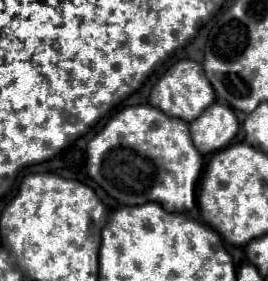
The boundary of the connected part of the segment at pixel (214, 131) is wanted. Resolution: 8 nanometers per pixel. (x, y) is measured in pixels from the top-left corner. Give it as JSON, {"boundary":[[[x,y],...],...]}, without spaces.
{"boundary":[[[215,102],[189,126],[195,148],[201,154],[211,154],[225,148],[235,138],[239,122],[233,108]]]}

